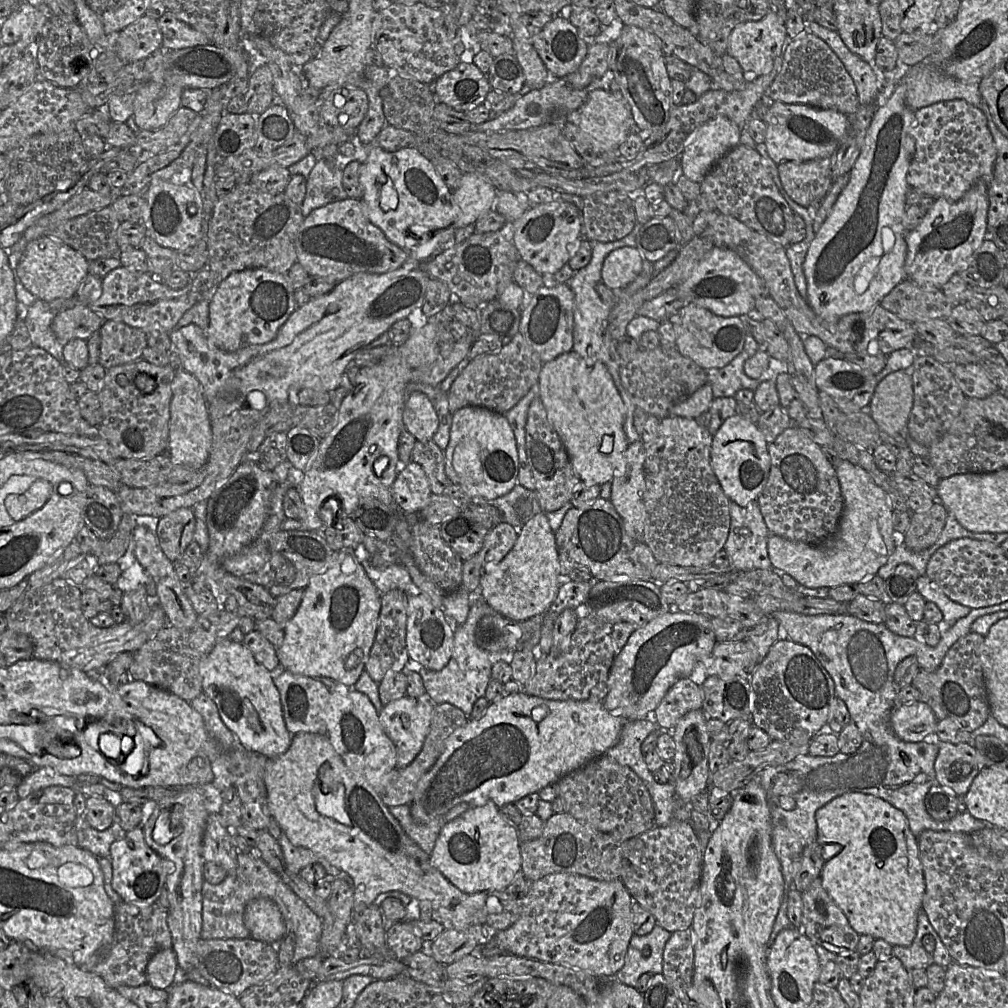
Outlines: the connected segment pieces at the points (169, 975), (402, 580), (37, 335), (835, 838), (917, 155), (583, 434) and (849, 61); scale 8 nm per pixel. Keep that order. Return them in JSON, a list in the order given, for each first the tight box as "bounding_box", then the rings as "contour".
[{"bounding_box":[146,948,178,990],"contour":[[[173,948],[155,953],[146,968],[147,983],[157,989],[169,990],[178,981],[178,963]]]},{"bounding_box":[362,555,422,595],"contour":[[[369,555],[362,566],[381,595],[394,589],[406,594],[422,593],[416,588],[409,573],[401,565],[393,564],[386,568],[377,568],[369,562]]]},{"bounding_box":[12,269,63,365],"contour":[[[16,269],[12,272],[17,299],[17,318],[25,321],[32,345],[45,350],[63,365],[63,344],[56,338],[51,329],[55,311],[52,310],[49,303],[38,299],[25,289]]]},{"bounding_box":[815,792,925,946],"contour":[[[848,792],[842,794],[819,808],[815,813],[817,823],[817,842],[822,846],[822,856],[825,859],[820,878],[822,885],[836,905],[843,911],[851,927],[859,935],[870,935],[874,939],[883,939],[892,946],[910,946],[915,938],[917,929],[917,916],[922,909],[922,899],[925,892],[925,879],[920,860],[917,837],[910,830],[907,817],[886,800],[874,795],[861,792]]]},{"bounding_box":[907,99,996,201],"contour":[[[954,99],[948,101],[939,101],[927,105],[925,107],[919,108],[913,112],[913,120],[910,127],[910,135],[913,137],[915,143],[915,152],[912,157],[907,173],[907,182],[910,187],[918,188],[925,196],[931,196],[934,198],[943,197],[951,201],[957,201],[960,198],[962,198],[965,195],[965,193],[977,182],[983,182],[988,187],[996,159],[996,148],[987,124],[986,117],[977,106],[974,106],[966,102],[963,99]]]},{"bounding_box":[538,350,629,486],"contour":[[[572,350],[543,363],[538,385],[539,397],[547,412],[548,420],[564,445],[580,481],[586,485],[599,486],[612,481],[622,468],[629,442],[624,431],[626,407],[606,366],[597,360],[584,359]]]},{"bounding_box":[806,21,884,105],"contour":[[[808,21],[806,29],[822,39],[837,55],[852,78],[861,105],[876,105],[876,97],[884,85],[884,71],[874,68],[851,52],[837,31],[829,30],[814,21]]]}]

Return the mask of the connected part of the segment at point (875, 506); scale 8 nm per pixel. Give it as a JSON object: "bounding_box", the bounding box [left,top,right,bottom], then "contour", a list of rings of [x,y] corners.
{"bounding_box":[768,460,896,588],"contour":[[[847,460],[839,461],[835,469],[844,501],[836,532],[819,545],[792,541],[775,534],[768,539],[773,567],[785,571],[809,588],[857,584],[871,578],[888,561],[896,545],[893,508],[884,489],[863,468]]]}

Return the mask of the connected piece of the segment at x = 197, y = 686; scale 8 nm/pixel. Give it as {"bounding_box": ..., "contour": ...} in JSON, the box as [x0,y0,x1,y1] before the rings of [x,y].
{"bounding_box":[128,608,242,702],"contour":[[[220,608],[214,613],[198,615],[191,629],[166,626],[134,652],[134,661],[128,671],[135,680],[144,681],[191,702],[203,692],[200,674],[202,660],[218,641],[229,637],[231,632],[238,627],[242,617],[239,612],[231,613]]]}

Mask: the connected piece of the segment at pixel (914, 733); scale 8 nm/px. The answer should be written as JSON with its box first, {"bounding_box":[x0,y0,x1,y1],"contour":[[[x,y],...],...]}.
{"bounding_box":[890,701,937,742],"contour":[[[921,701],[898,704],[890,715],[893,732],[905,742],[930,741],[937,723],[931,707]]]}

